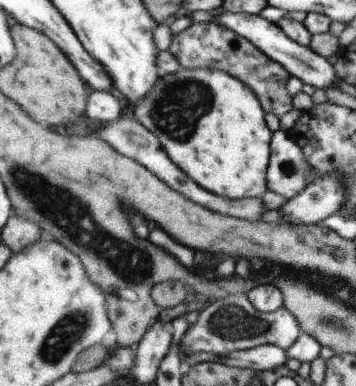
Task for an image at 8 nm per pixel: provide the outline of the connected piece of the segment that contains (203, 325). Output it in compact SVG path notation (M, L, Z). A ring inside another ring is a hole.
M232 294L216 300L199 312L199 321L188 327L178 344L178 355L182 358L190 353L210 351L220 357L266 344L276 344L289 350L302 332L294 311L282 307L273 312L261 312L249 300L249 294Z

